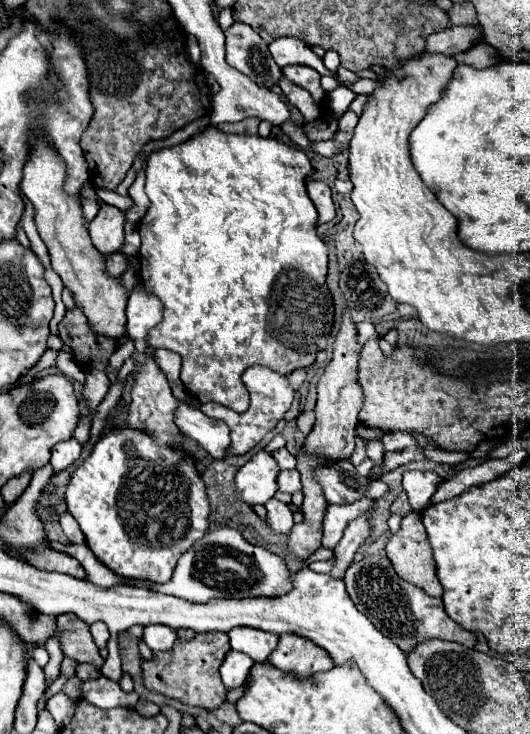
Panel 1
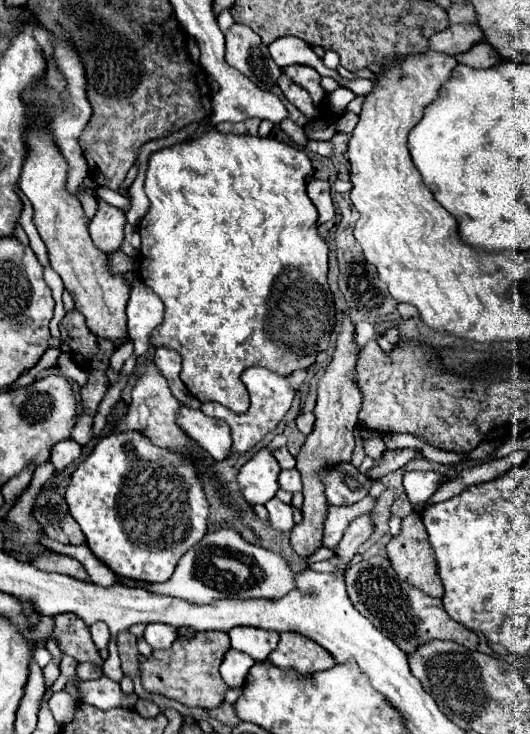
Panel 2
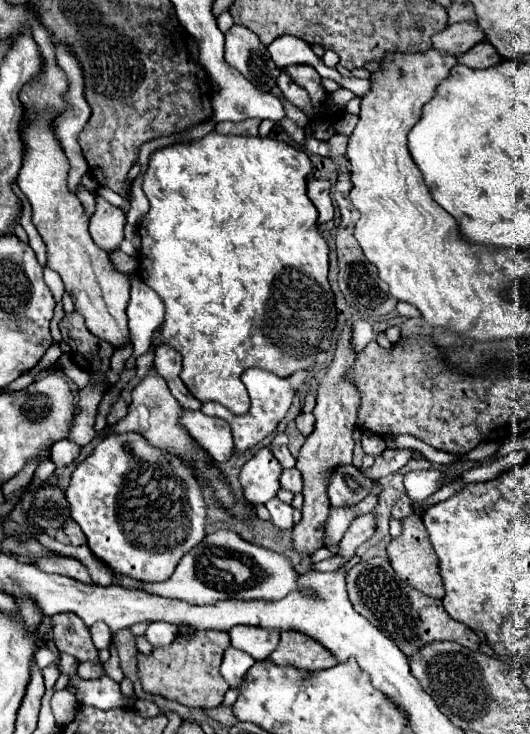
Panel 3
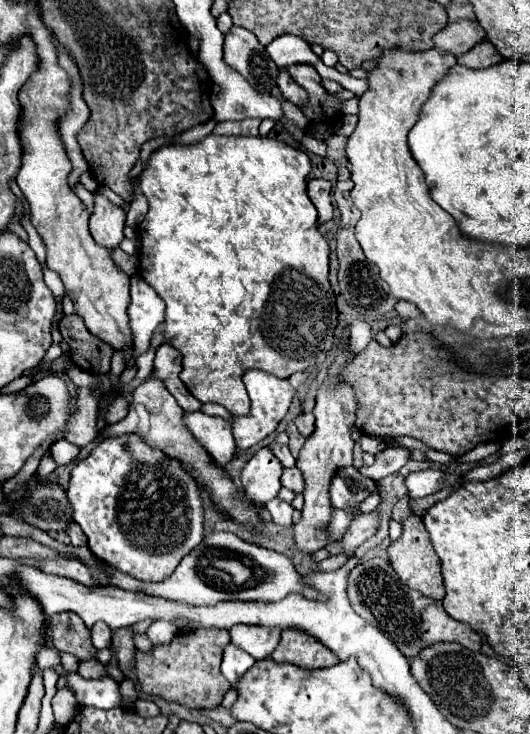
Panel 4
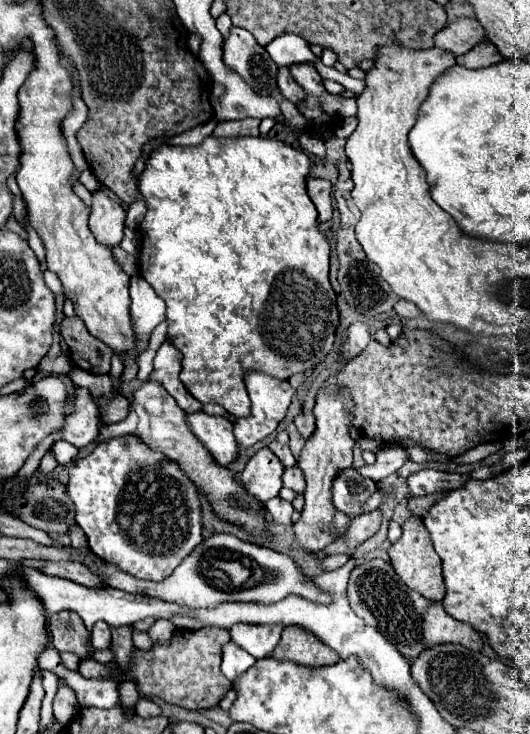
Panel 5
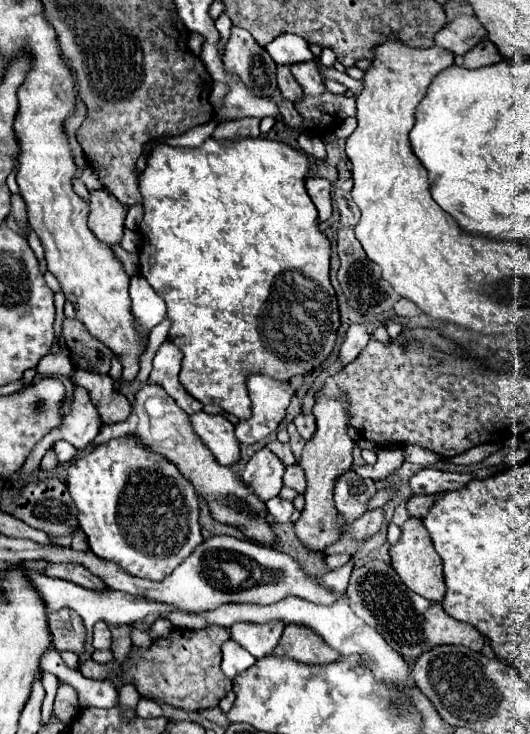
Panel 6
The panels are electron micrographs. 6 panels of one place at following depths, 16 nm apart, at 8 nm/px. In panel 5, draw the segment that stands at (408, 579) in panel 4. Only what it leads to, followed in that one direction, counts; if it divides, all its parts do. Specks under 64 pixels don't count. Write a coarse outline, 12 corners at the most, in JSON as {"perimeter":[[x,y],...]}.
{"perimeter":[[410,516],[390,544],[404,584],[444,598],[440,558],[422,518]]}

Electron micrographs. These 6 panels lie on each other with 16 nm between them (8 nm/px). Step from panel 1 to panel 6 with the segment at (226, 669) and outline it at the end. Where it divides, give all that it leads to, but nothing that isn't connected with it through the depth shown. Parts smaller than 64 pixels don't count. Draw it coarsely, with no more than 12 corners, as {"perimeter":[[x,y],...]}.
{"perimeter":[[234,640],[222,646],[222,672],[234,680],[256,658]]}

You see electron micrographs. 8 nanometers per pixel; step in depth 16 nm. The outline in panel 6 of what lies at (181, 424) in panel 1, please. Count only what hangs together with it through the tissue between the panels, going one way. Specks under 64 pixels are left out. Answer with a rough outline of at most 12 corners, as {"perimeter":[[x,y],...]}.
{"perimeter":[[206,412],[190,416],[196,436],[216,462],[240,458],[234,424]]}

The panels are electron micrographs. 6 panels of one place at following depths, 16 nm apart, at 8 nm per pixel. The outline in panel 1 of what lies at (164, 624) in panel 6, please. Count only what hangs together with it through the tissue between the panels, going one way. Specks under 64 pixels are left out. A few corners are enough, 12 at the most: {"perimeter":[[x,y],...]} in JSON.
{"perimeter":[[144,628],[142,640],[152,652],[170,650],[176,642],[172,628]]}

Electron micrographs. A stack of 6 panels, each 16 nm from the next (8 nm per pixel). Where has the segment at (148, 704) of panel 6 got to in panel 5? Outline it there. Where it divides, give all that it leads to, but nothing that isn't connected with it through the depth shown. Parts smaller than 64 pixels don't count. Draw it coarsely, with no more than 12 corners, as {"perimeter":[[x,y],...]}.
{"perimeter":[[140,698],[136,702],[138,716],[162,714],[152,700]]}

